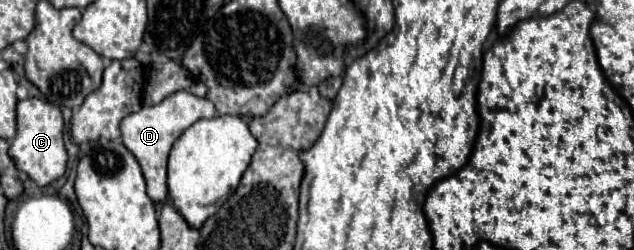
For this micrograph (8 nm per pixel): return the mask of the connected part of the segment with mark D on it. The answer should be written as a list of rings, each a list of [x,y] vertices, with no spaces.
[[[180,90],[174,92],[172,96],[164,98],[160,104],[156,106],[144,106],[140,112],[128,114],[122,124],[122,140],[124,146],[136,156],[140,168],[144,168],[144,180],[148,186],[148,196],[154,202],[164,202],[168,198],[168,184],[166,184],[166,164],[168,164],[168,154],[172,144],[180,138],[180,134],[192,126],[194,122],[202,120],[202,118],[214,118],[216,116],[216,108],[210,100],[206,98],[198,98],[188,90]]]

